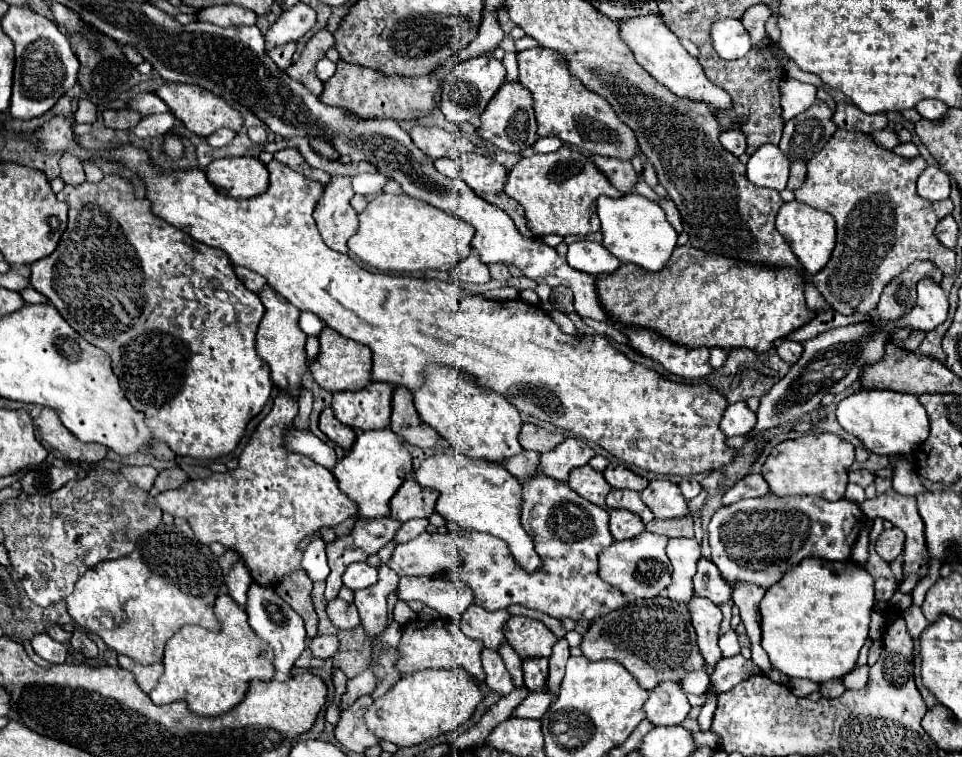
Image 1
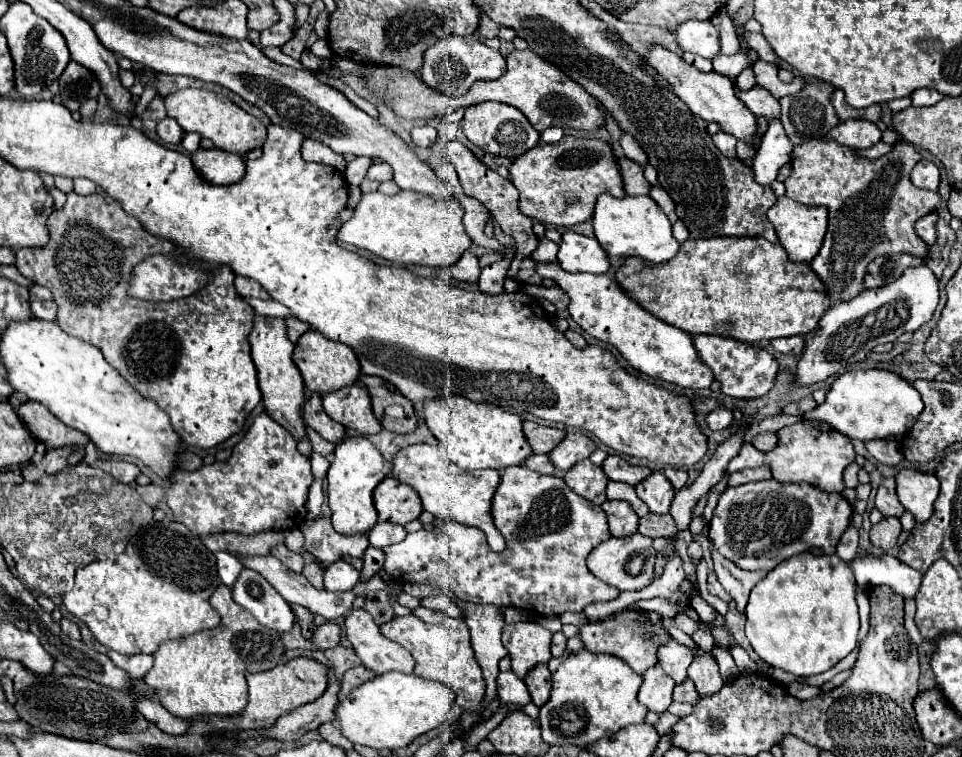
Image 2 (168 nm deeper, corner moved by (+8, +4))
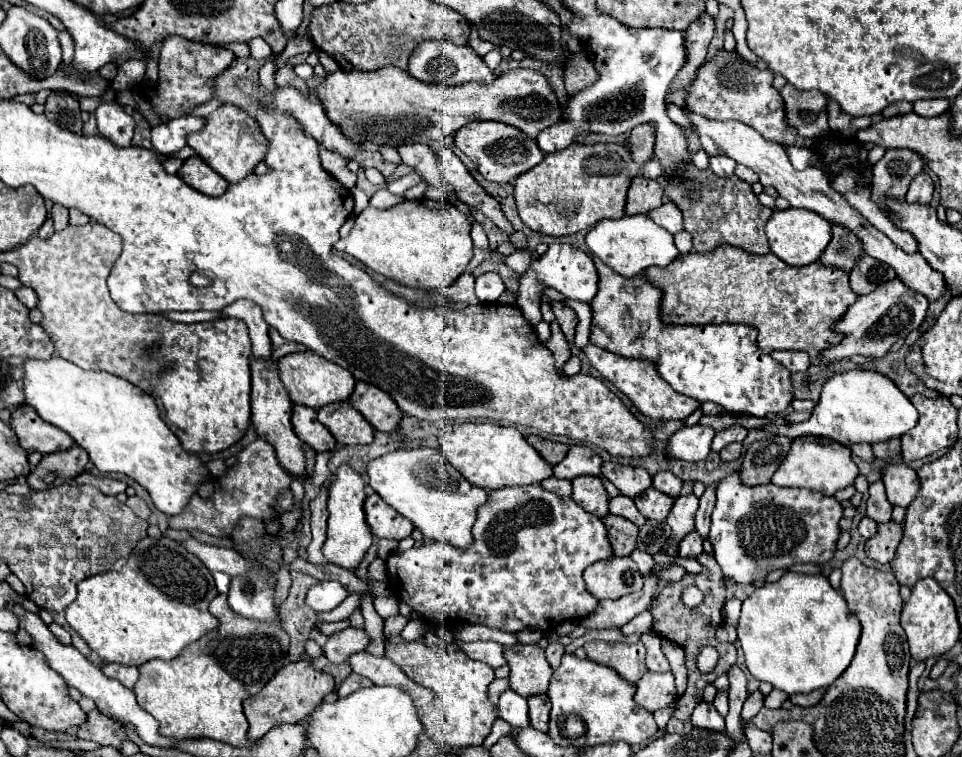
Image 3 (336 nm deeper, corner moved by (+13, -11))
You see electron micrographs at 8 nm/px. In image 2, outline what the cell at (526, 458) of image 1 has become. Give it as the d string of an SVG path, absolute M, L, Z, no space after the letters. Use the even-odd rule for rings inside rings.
M531 455L525 461L525 465L529 469L533 469L533 471L539 471L539 473L547 473L547 475L555 473L555 467L553 467L553 463L551 463L551 459L547 455Z

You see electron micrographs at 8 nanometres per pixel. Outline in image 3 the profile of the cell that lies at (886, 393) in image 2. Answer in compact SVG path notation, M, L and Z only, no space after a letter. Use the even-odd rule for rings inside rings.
M850 370L832 376L820 394L820 402L814 408L812 416L806 422L792 426L774 426L776 434L786 434L788 438L798 436L824 436L836 440L844 446L852 444L876 444L892 438L900 438L918 422L918 412L912 402L878 372L868 370Z

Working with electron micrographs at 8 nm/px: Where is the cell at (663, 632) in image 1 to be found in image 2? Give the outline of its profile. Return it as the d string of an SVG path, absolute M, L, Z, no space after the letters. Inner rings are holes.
M625 609L615 619L597 621L597 623L585 623L581 627L581 639L585 643L587 651L593 653L609 653L619 659L623 659L635 673L643 675L645 669L657 663L657 647L669 639L663 621L655 613L641 613Z

